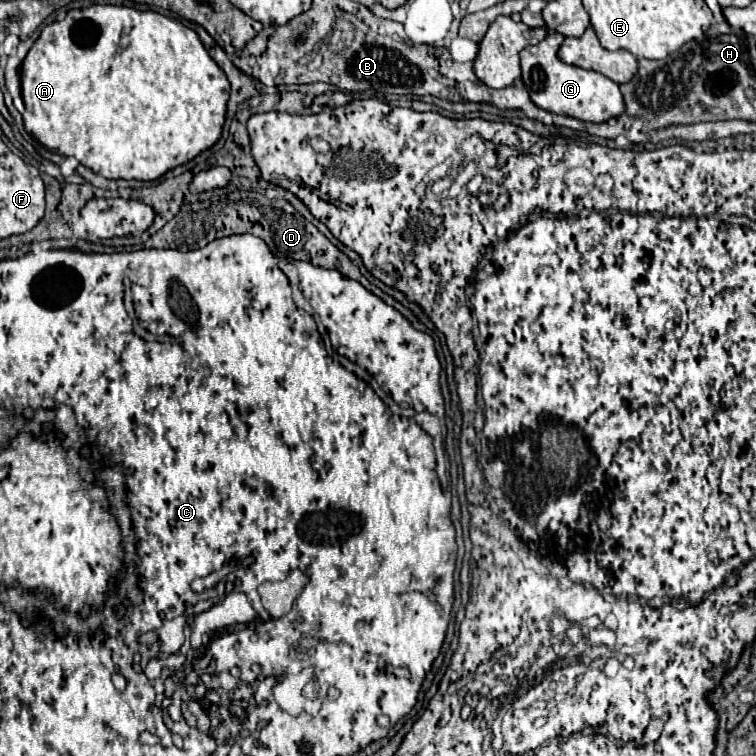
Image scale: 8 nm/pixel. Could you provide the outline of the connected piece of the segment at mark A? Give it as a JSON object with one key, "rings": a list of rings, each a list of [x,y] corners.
{"rings":[[[100,4],[82,8],[82,10],[70,10],[64,20],[46,26],[22,62],[20,82],[22,82],[22,100],[24,100],[22,116],[24,116],[24,128],[28,134],[32,134],[38,142],[42,142],[50,150],[56,150],[64,156],[76,156],[76,160],[82,166],[94,170],[96,174],[104,178],[124,178],[124,180],[156,180],[168,170],[186,164],[188,160],[196,158],[200,152],[214,146],[224,126],[226,102],[230,94],[228,78],[224,76],[224,72],[220,72],[218,64],[208,56],[206,48],[202,46],[194,30],[186,28],[182,22],[174,18],[162,16],[152,10],[138,12],[126,6],[100,6]]]}

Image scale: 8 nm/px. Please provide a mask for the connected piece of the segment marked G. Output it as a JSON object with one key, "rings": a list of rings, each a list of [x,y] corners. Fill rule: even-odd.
{"rings":[[[548,32],[548,36],[540,44],[528,46],[520,52],[522,80],[532,102],[542,110],[572,116],[584,122],[606,122],[610,118],[620,116],[624,112],[624,100],[618,90],[618,84],[600,72],[560,62],[556,52],[562,40],[564,40],[562,34]]]}

